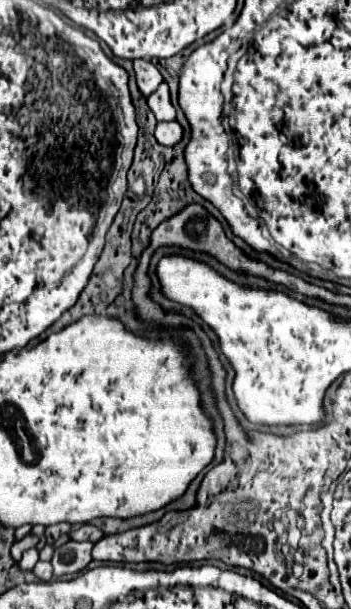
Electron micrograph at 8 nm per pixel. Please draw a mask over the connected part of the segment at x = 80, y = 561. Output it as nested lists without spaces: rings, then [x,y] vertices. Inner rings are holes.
[[[69,540],[67,544],[55,548],[55,554],[53,554],[53,560],[51,560],[55,576],[81,572],[91,562],[93,546],[95,546],[95,542],[91,542],[91,540],[87,540],[87,542]]]

